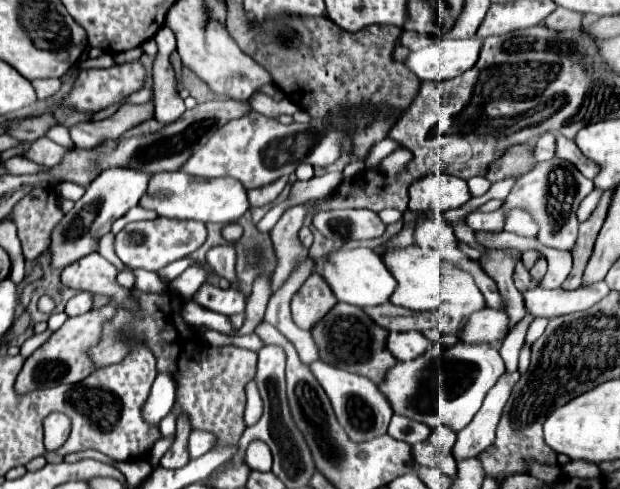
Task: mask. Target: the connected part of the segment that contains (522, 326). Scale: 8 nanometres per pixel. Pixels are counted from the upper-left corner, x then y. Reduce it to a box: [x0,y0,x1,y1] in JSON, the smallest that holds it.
[499,314,533,372]

